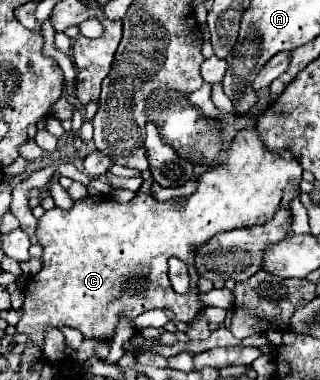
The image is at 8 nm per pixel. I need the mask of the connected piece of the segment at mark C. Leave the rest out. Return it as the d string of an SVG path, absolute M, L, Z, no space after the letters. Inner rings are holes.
M249 126L241 130L231 142L231 154L227 162L223 166L215 166L203 172L197 178L197 190L191 196L159 202L151 194L137 192L137 196L127 204L117 204L109 196L87 196L83 200L77 200L77 204L69 212L61 208L45 212L39 218L35 232L39 244L43 246L43 268L39 274L35 274L35 278L31 278L25 288L23 314L17 324L17 332L29 336L33 344L37 344L37 348L45 344L45 332L49 328L61 330L65 326L85 332L85 338L101 338L105 342L111 342L121 318L133 322L141 312L153 308L169 308L175 314L175 320L189 324L203 310L197 290L199 272L193 264L197 248L201 248L201 244L211 240L211 236L215 236L217 232L265 224L273 218L279 206L289 208L291 198L299 194L301 172L303 168L293 156L289 156L289 152L281 152L275 156L261 144L255 126ZM169 256L177 256L189 266L191 290L185 296L179 296L169 284Z

